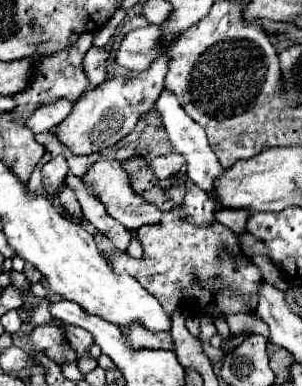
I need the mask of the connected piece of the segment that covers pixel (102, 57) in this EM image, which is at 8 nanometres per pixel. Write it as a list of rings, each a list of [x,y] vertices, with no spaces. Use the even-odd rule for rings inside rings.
[[[90,47],[90,51],[84,57],[84,69],[90,79],[90,87],[98,87],[106,81],[106,61],[110,59],[110,53],[100,47]]]

